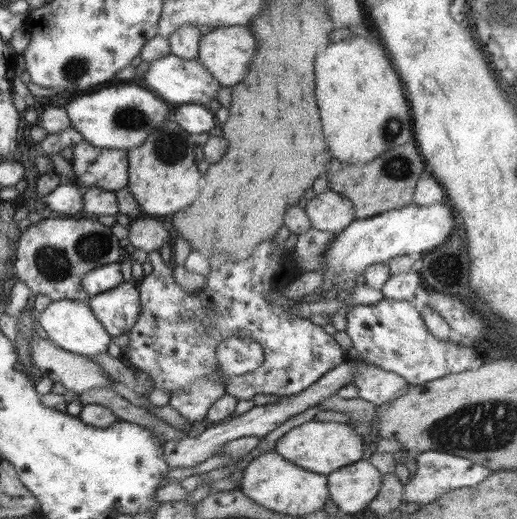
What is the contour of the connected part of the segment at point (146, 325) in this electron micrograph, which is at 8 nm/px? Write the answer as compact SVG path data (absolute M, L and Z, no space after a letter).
M267 238L256 245L251 254L245 256L229 252L211 252L205 283L193 294L184 291L175 282L173 270L163 262L159 251L147 253L147 259L152 267L145 278L137 282L140 314L131 331L127 333L131 340L125 347L124 357L135 370L141 369L145 375L149 375L155 383L154 387L173 391L177 388L183 389L183 386L191 384L197 378L211 378L217 375L219 363L215 353L216 345L231 336L251 338L259 342L264 351L264 361L255 371L225 377L226 393L241 401L253 400L255 395L261 393L279 397L297 395L315 381L319 381L327 371L335 369L348 359L346 350L341 348L332 335L311 322L309 317L300 317L300 313L294 315L294 311L290 311L292 300L283 297L280 302L271 302L269 295L273 291L283 291L289 282L302 274L301 270L293 265L293 250L287 249L285 243L277 243L275 238Z

